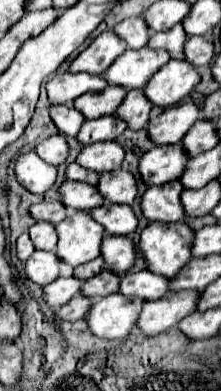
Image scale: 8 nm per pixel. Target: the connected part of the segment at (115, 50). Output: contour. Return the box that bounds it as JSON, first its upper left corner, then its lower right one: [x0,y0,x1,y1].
[69,32,127,74]

